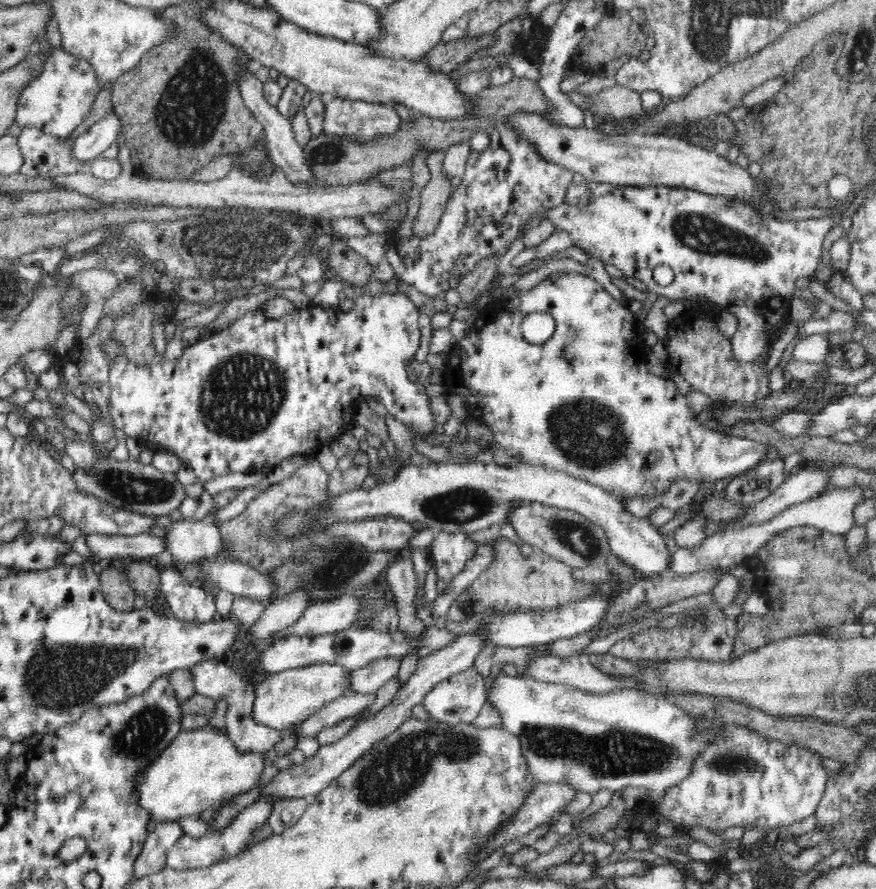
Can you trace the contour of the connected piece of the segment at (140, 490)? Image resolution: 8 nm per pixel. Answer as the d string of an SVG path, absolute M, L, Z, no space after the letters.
M111 457L92 462L90 470L77 468L73 474L74 482L80 491L108 502L116 508L139 512L153 517L168 515L178 509L180 503L187 497L184 485L176 479L175 473L160 471L154 465L144 465L133 458L117 461Z

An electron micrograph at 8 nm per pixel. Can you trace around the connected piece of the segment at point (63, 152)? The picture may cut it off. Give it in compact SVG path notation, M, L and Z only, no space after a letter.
M27 127L21 129L17 142L24 158L19 172L25 175L54 178L60 174L90 172L91 163L77 162L71 156L74 141L59 140L44 130Z

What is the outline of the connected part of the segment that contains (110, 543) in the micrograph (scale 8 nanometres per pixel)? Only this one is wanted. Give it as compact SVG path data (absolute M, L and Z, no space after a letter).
M148 532L134 536L89 534L85 537L93 560L133 557L137 561L154 562L158 554L166 551L165 538Z

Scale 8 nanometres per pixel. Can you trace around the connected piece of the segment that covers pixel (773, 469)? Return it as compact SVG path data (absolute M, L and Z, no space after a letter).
M777 456L757 464L741 475L727 479L725 498L742 506L770 496L786 479L784 460Z

